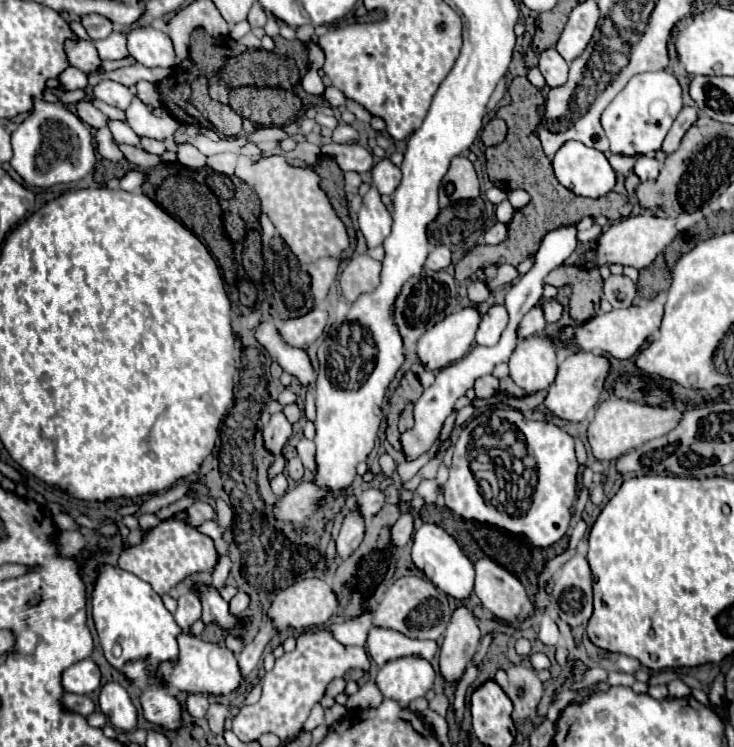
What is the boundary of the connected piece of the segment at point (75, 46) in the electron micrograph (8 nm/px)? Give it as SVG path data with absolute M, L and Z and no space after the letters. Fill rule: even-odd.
M83 39L79 43L67 41L65 51L67 51L67 59L69 59L71 67L77 67L85 75L99 75L101 73L101 59L99 59L99 53L95 53L93 43L83 41Z

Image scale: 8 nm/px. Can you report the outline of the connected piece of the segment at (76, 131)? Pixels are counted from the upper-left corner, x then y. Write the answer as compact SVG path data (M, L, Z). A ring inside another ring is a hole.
M40 99L33 102L33 113L11 133L13 159L9 163L21 179L31 187L47 189L59 183L81 181L85 175L93 173L97 163L97 147L91 129L79 121L77 113L63 105Z

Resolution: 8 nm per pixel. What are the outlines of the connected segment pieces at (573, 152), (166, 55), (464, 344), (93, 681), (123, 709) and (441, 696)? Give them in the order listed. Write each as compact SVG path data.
M567 141L553 157L557 181L581 197L603 197L615 187L615 171L607 157L583 145L581 141Z
M137 27L127 35L127 49L145 67L171 67L175 63L173 43L167 33L153 27Z
M475 305L461 307L443 317L439 325L433 325L417 341L417 355L421 363L431 371L439 371L459 361L471 349L479 321L481 313Z
M83 659L63 673L63 689L77 695L93 693L101 687L101 671L93 659Z
M107 683L99 693L99 707L107 721L123 731L133 731L137 725L137 709L131 703L125 687L119 683Z
M437 693L437 697L433 701L429 701L429 707L445 717L451 711L451 701L449 701L449 697L445 693Z

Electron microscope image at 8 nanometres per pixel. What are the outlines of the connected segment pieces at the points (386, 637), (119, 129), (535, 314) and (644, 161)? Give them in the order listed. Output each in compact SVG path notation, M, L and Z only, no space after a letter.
M373 625L367 635L367 653L369 657L381 667L391 659L399 659L405 655L419 655L425 659L431 659L437 653L437 643L435 641L421 641L421 639L411 639L399 631L393 629L383 629Z
M109 121L109 129L111 129L113 139L115 139L117 143L127 143L127 145L135 145L135 147L141 145L141 139L133 133L133 129L131 129L127 123Z
M535 305L529 313L523 315L523 321L519 323L519 329L517 329L517 337L519 337L519 339L527 339L527 337L531 337L531 335L543 333L543 327L545 327L543 311L541 311L539 305Z
M639 155L637 161L635 161L635 167L633 167L635 175L637 175L641 181L657 179L659 169L661 169L661 163L659 163L655 157L647 157L647 155Z

